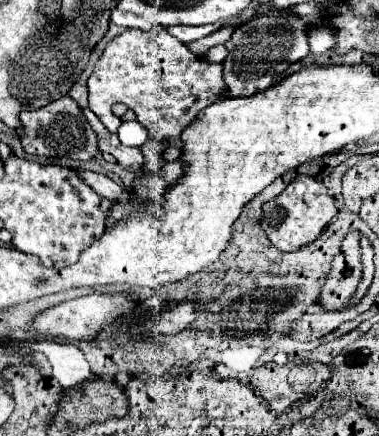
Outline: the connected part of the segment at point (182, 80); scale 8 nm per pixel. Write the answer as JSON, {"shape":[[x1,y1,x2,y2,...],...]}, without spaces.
{"shape":[[154,26,148,32,130,28,116,36,96,62,86,86,90,110,110,132,118,132,120,126,120,118,112,114,112,106,124,104,134,110,136,120,158,142,178,138,202,108,226,92,222,64,210,64,204,56,190,52,164,26]]}

